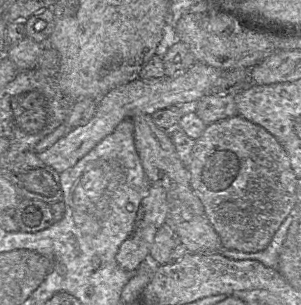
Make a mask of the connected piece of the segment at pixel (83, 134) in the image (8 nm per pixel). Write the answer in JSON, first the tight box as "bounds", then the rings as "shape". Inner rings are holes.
{"bounds":[38,62,223,173],"shape":[[[196,62],[187,70],[173,77],[164,75],[157,79],[141,79],[118,86],[100,99],[93,117],[85,124],[78,126],[55,144],[38,153],[38,157],[58,173],[73,167],[77,161],[92,150],[103,138],[111,134],[117,125],[126,118],[136,114],[152,115],[158,110],[173,106],[193,106],[201,98],[213,94],[213,85],[223,71],[202,62]]]}

